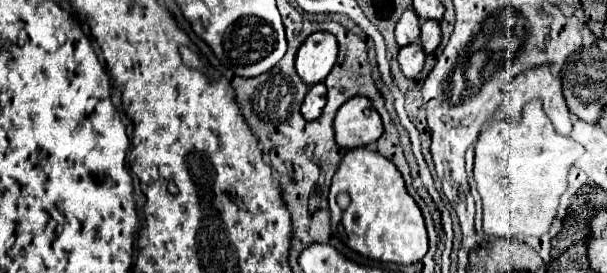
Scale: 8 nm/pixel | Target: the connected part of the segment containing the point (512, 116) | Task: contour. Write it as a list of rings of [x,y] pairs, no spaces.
[[[549,64],[521,72],[509,82],[507,88],[509,90],[505,102],[501,104],[501,112],[509,120],[519,120],[523,106],[533,98],[541,98],[543,110],[553,122],[555,130],[563,136],[571,132],[571,116],[561,92],[561,82],[551,74]]]

